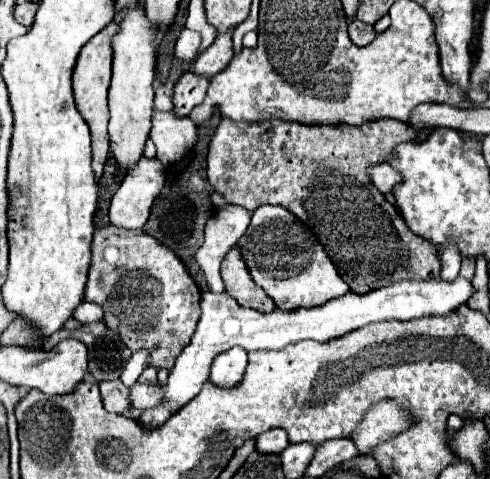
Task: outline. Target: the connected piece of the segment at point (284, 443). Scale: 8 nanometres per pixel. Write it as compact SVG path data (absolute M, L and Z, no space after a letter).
M269 430L257 438L257 450L263 454L273 454L273 452L283 452L289 446L287 432L283 430Z

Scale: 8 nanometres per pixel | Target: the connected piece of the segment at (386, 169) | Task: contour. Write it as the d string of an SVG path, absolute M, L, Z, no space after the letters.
M381 162L381 164L371 164L369 168L369 178L373 182L373 186L379 190L379 192L391 192L393 186L399 182L399 174L387 164L387 162Z

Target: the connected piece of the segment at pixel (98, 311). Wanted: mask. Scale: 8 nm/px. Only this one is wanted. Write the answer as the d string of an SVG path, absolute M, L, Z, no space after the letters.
M81 302L79 308L75 308L73 318L79 320L81 324L89 324L89 322L99 322L103 320L103 308L93 304L93 302Z

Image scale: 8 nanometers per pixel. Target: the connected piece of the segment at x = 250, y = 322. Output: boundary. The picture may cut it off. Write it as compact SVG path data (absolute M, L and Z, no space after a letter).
M455 278L453 282L445 280L401 280L387 288L379 288L375 292L367 292L363 296L347 292L341 298L335 298L327 304L315 306L315 308L299 308L295 312L283 312L273 310L271 314L257 312L253 308L239 306L227 292L213 294L205 292L201 296L201 320L197 324L197 330L189 342L189 346L181 352L181 356L175 362L175 368L169 372L169 380L163 386L165 402L157 408L145 410L139 418L143 428L157 428L163 424L171 414L175 414L179 408L183 408L191 398L195 398L201 392L203 382L209 380L209 368L217 354L223 350L229 350L233 346L241 346L247 352L249 350L281 350L287 344L295 344L299 340L317 340L327 342L335 340L339 336L345 336L347 332L353 332L365 324L381 322L381 320L411 320L421 316L445 316L465 304L469 296L473 294L473 286L465 278Z

